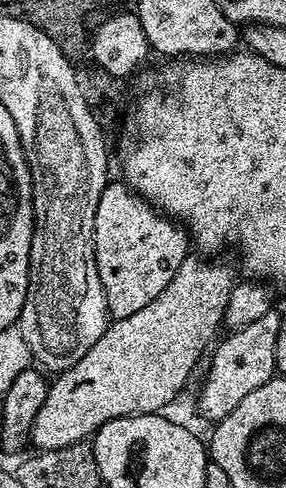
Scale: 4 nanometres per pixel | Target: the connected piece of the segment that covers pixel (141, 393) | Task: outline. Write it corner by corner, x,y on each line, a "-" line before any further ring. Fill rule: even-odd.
189,257
181,261
181,269
173,273
173,281
169,281
169,285
165,285
165,289
145,305
145,309
137,309
137,313
129,317
108,322
97,345
93,345
77,365
58,372
50,380
45,405
41,405
31,430
30,442
36,443
39,451
52,451
90,440
99,427
109,421
131,415
154,415
178,397
179,390
190,381
203,350
207,346
208,350
216,342
219,327
224,326
231,290
237,282
237,276
225,264
210,263
207,257
199,258
203,259

